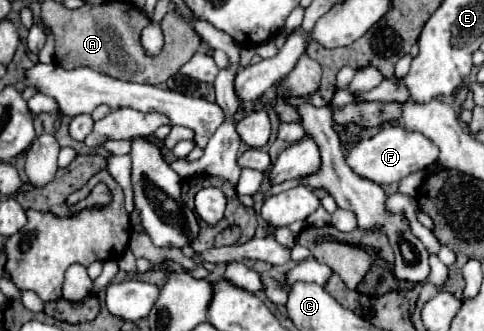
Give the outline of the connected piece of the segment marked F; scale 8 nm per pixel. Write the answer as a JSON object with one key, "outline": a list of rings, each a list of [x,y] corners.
{"outline":[[[393,124],[383,126],[373,138],[361,140],[351,152],[347,152],[349,168],[367,180],[373,180],[375,184],[399,182],[401,178],[413,172],[433,166],[437,158],[439,158],[439,148],[427,136],[423,136],[421,132],[405,130],[403,126],[393,126]]]}

